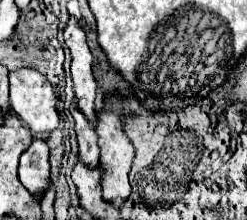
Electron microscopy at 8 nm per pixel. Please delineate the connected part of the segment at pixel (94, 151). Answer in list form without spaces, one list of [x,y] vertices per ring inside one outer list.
[[[75,107],[71,109],[71,115],[75,119],[75,133],[79,143],[79,161],[83,161],[87,167],[95,169],[99,165],[99,145],[95,137],[95,127],[87,125],[83,113],[79,113]]]

